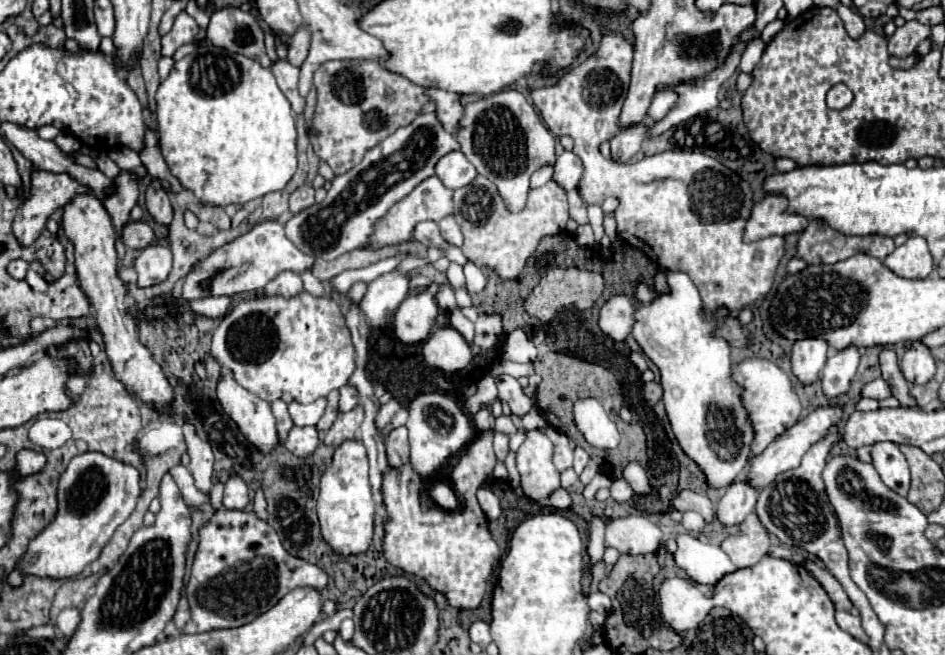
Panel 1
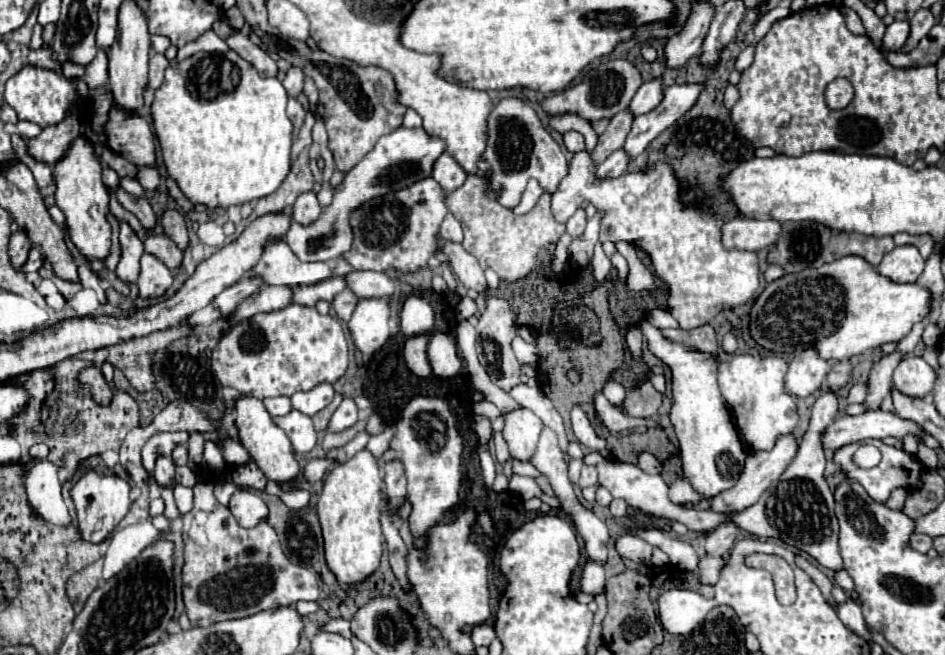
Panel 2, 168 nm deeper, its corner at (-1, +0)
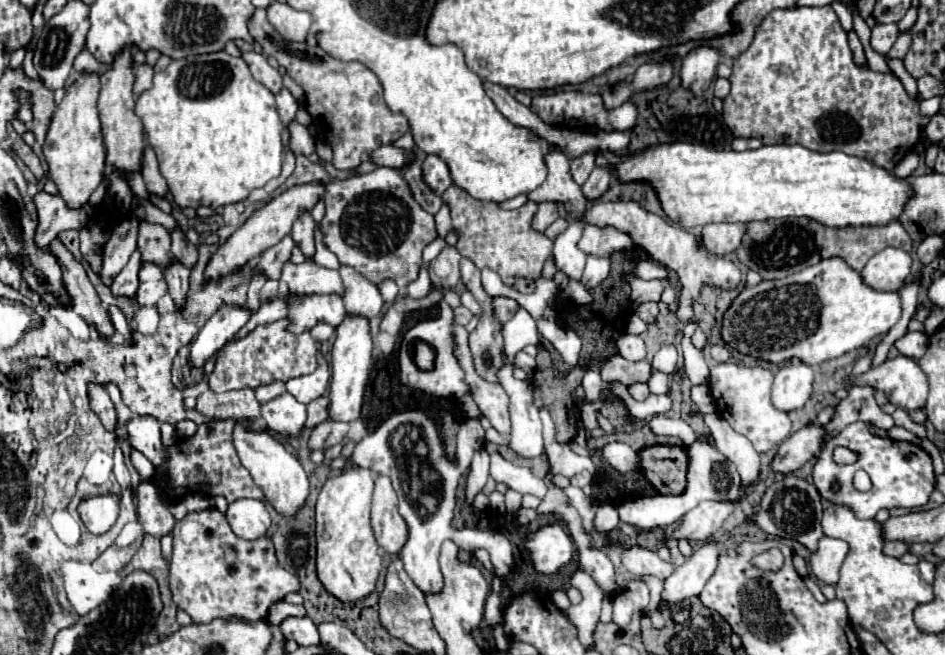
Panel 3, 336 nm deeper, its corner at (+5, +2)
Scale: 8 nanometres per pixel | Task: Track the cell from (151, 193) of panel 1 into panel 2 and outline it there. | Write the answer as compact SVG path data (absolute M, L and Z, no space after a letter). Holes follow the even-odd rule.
M168 209L168 211L164 211L160 225L164 227L166 237L170 237L170 239L178 245L178 249L184 251L186 245L188 245L188 231L186 231L186 227L184 227L186 223L184 223L182 213L176 211L176 209Z

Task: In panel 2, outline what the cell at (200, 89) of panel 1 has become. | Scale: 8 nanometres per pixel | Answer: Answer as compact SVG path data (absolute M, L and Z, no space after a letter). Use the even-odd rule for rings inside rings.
M200 51L200 53L194 53L192 57L180 61L176 67L168 67L166 69L166 79L164 79L162 87L156 89L154 101L152 101L152 107L150 107L152 109L152 125L154 125L156 137L160 141L160 149L162 149L162 157L164 157L164 165L168 169L168 175L178 183L182 193L194 205L202 203L210 209L242 205L242 203L248 203L252 199L260 199L260 197L266 197L266 195L274 193L290 173L292 123L286 115L286 103L288 103L288 95L286 95L286 89L282 87L282 83L276 77L260 77L258 71L234 51L228 51L228 53L204 53L204 51Z

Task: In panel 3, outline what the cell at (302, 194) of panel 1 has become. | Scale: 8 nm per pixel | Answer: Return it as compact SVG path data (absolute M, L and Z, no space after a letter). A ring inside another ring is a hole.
M304 211L292 227L292 239L296 241L296 245L300 245L300 249L304 251L304 255L314 255L314 219L310 211Z

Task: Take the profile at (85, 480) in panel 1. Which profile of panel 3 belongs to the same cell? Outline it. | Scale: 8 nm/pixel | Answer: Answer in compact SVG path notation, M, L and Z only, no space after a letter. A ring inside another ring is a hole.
M94 495L80 501L78 513L92 535L102 535L118 519L118 507L120 499L116 495Z

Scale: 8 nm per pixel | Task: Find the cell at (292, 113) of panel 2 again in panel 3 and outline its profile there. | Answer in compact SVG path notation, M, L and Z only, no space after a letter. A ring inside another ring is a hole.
M292 121L288 125L288 131L290 131L288 147L294 151L294 155L306 155L308 157L314 151L314 139L308 133L308 129L304 125L300 125L298 121Z

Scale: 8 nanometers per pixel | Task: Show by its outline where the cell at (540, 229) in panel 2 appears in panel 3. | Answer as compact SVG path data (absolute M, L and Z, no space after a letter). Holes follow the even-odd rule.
M458 185L448 187L442 193L442 201L448 203L452 225L458 235L456 249L460 255L474 261L476 267L496 271L506 285L514 285L518 279L538 279L542 275L542 265L546 257L552 253L554 241L544 233L532 227L532 219L538 211L538 203L528 201L524 207L516 211L504 211L498 203L484 203L470 197Z

